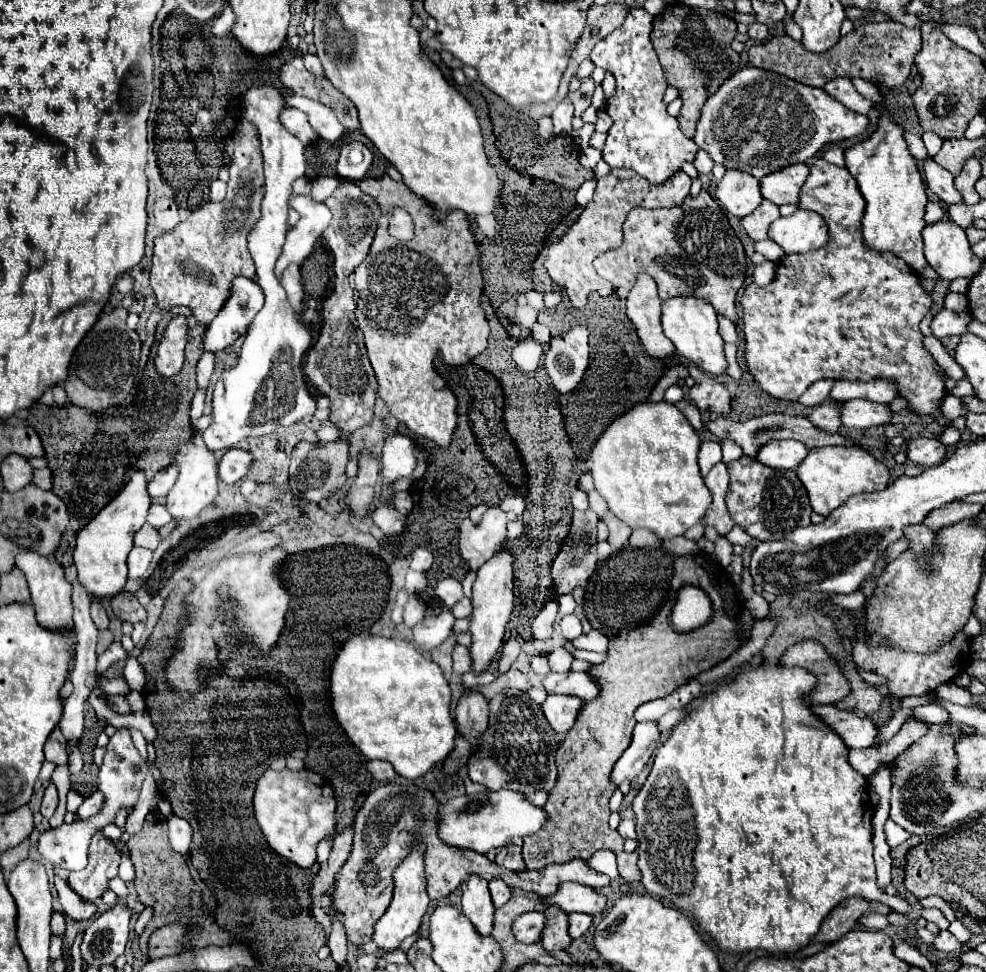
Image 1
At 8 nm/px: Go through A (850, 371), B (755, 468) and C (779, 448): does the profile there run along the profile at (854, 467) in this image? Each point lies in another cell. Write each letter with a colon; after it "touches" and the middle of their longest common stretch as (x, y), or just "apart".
A: apart
B: touches (805, 490)
C: touches (803, 459)

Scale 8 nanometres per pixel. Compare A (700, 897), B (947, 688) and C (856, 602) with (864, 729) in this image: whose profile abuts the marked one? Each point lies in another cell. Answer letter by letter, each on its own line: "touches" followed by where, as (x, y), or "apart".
A: touches (828, 726)
B: apart
C: apart

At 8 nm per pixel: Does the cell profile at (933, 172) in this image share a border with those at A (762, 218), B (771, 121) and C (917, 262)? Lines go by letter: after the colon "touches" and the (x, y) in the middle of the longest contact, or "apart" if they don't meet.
A: apart
B: apart
C: touches (922, 175)

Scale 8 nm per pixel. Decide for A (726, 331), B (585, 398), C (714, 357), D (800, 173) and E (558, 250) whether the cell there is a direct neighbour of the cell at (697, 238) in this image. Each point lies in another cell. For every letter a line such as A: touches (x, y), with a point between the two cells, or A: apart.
A: touches (727, 318)
B: touches (618, 296)
C: touches (697, 298)
D: apart
E: touches (622, 237)

